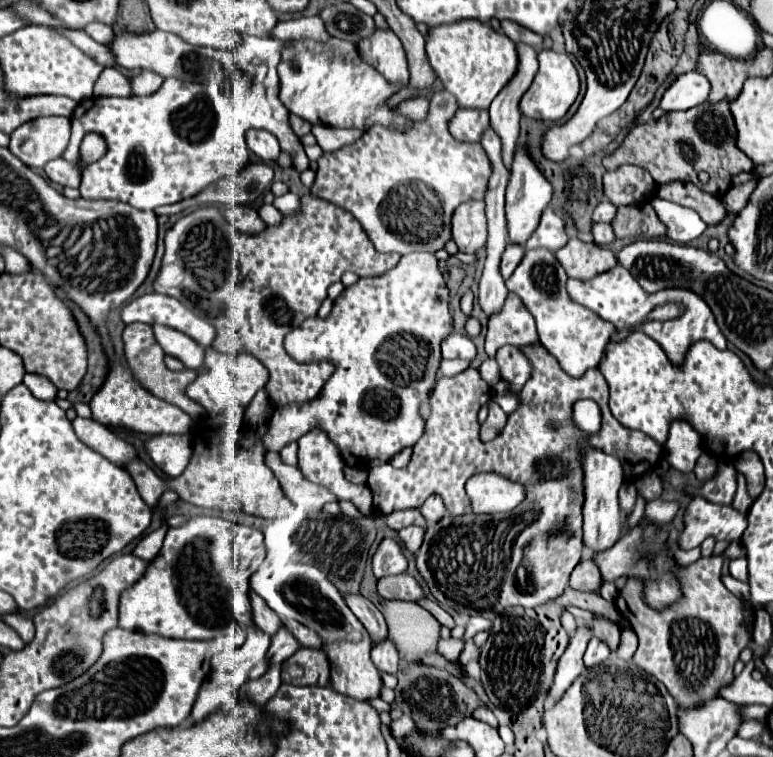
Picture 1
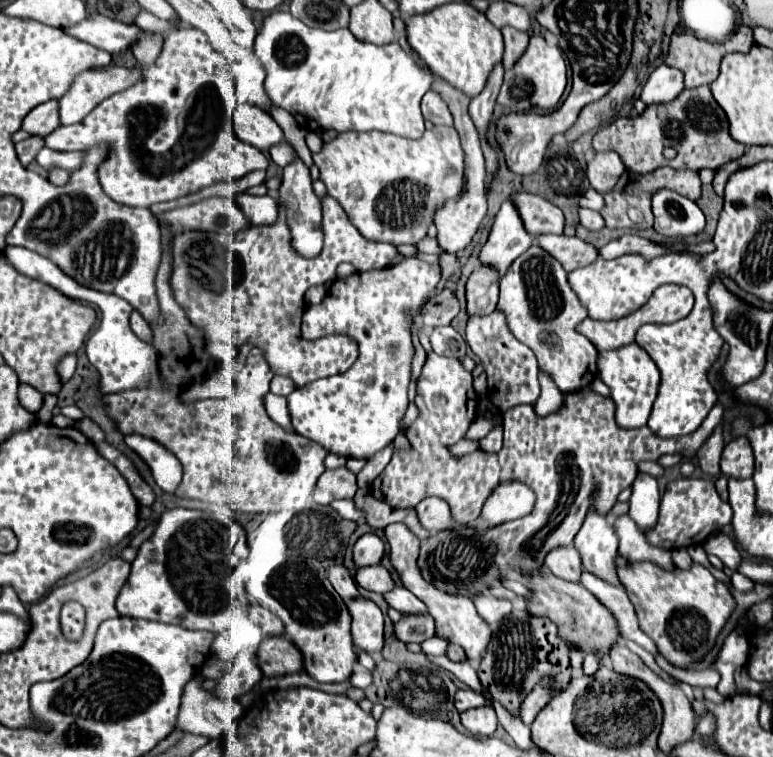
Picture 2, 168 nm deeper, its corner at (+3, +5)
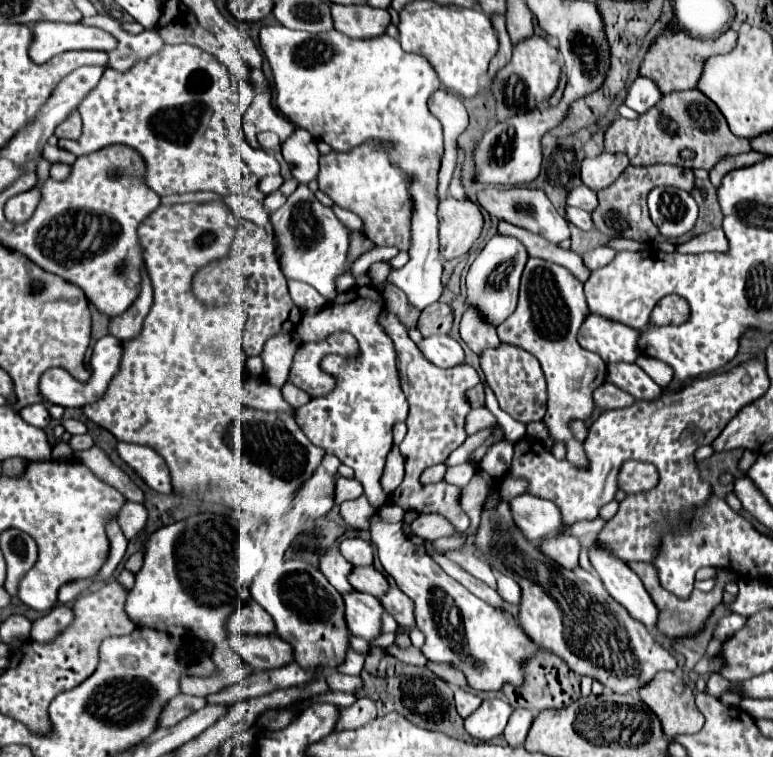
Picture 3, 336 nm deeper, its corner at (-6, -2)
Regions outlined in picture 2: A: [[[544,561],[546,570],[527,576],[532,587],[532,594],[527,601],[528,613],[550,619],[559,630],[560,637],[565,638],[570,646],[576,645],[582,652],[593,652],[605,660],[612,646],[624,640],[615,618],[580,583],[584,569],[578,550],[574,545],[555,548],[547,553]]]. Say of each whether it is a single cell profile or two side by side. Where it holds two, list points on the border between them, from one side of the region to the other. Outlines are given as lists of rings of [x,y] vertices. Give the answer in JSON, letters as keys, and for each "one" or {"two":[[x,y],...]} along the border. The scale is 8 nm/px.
{"A":{"two":[[546,570],[565,580],[579,583]]}}

